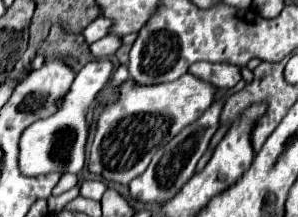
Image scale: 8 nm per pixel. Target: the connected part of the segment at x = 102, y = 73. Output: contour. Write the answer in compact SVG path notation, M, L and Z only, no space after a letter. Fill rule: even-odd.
M95 59L87 63L75 77L69 93L63 97L59 109L35 123L31 123L19 139L19 169L25 177L49 175L49 173L79 173L85 163L85 143L89 135L87 111L95 101L95 95L105 87L113 65L109 59Z

